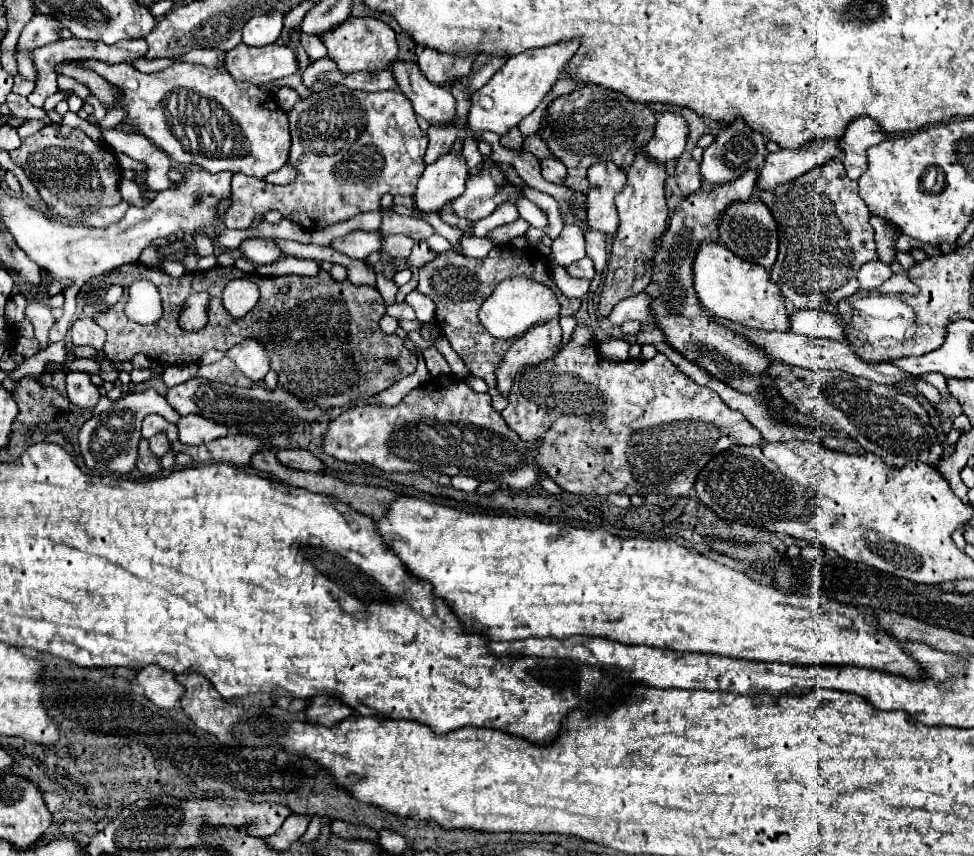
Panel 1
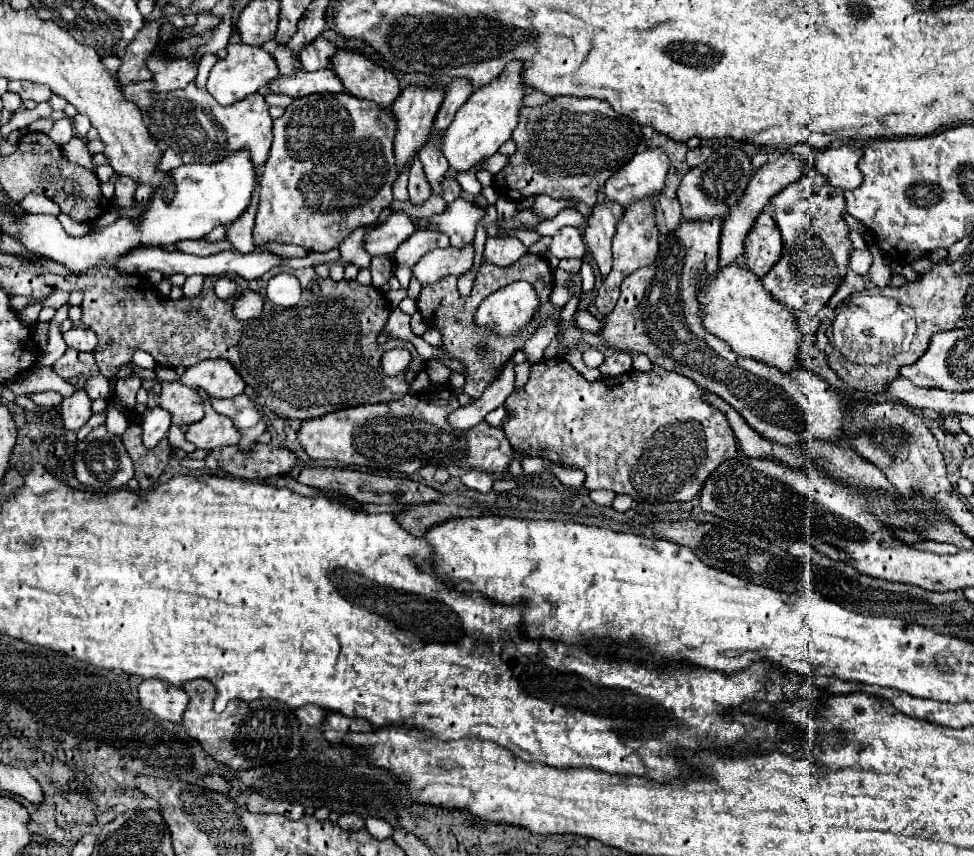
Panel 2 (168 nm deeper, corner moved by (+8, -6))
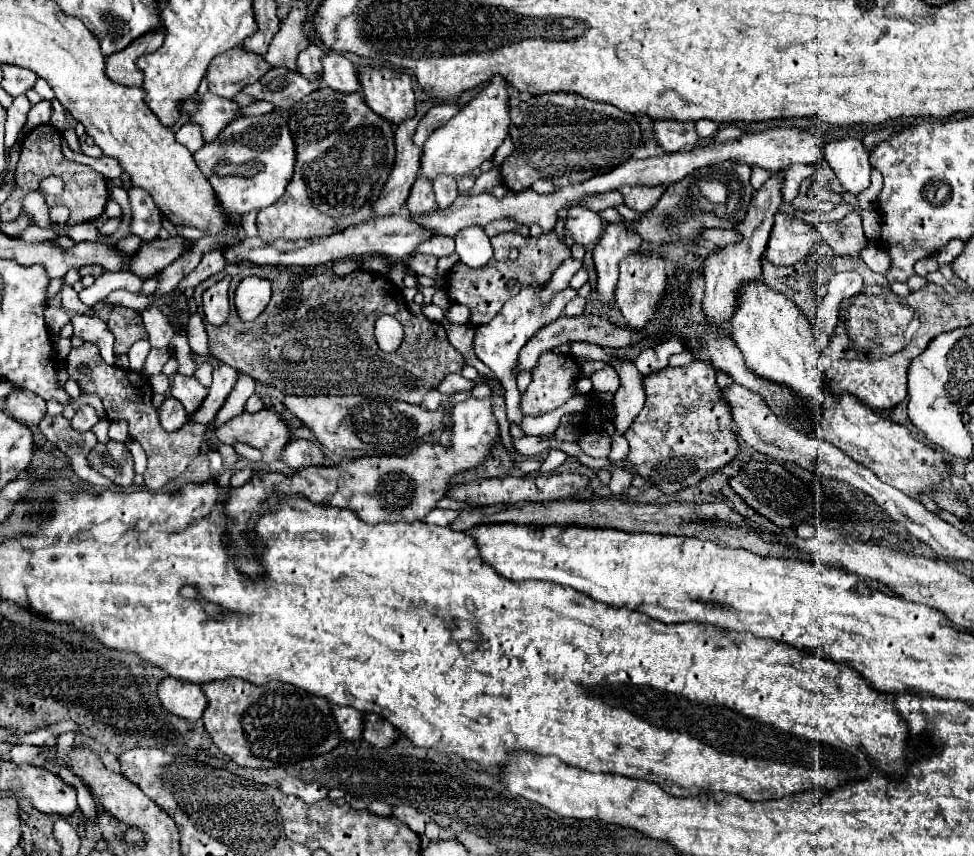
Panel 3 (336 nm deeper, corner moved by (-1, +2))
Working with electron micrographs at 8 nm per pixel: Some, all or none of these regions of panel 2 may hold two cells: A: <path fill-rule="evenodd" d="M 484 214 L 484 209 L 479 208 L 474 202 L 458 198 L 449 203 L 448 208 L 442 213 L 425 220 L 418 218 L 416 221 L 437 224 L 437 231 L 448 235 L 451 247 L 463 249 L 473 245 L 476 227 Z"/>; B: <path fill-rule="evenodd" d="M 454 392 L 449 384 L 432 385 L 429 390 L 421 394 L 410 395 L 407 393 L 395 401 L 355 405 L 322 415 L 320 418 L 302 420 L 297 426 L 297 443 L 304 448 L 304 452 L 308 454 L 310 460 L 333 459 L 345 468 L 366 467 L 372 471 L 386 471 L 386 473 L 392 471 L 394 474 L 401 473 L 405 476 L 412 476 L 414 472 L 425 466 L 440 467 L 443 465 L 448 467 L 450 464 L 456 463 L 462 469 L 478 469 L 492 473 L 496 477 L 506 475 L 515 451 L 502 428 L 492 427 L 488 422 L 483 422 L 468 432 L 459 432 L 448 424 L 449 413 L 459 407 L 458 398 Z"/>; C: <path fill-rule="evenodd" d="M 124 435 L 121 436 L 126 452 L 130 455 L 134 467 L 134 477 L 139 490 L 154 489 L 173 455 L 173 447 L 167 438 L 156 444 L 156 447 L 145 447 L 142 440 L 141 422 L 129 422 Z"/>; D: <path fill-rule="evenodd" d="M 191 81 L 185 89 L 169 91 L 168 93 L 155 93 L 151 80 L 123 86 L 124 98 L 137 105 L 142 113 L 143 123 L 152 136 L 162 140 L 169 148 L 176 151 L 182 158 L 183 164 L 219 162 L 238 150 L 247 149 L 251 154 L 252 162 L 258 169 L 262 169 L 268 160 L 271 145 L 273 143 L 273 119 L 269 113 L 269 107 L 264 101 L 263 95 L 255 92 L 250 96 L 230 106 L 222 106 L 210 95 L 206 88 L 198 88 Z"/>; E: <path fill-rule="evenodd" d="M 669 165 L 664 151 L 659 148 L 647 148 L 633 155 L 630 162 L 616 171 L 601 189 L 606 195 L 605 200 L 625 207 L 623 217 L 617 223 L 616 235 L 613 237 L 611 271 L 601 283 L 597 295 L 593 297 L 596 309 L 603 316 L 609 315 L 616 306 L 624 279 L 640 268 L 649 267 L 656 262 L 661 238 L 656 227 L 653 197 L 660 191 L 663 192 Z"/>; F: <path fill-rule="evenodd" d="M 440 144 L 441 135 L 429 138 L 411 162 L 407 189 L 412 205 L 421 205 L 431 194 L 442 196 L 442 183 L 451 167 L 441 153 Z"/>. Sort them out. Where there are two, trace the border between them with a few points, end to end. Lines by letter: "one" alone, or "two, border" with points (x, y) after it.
A: one
B: one
C: one
D: one
E: two, border (652, 198), (647, 196), (639, 198), (625, 208)
F: two, border (416, 158), (421, 162), (431, 193)

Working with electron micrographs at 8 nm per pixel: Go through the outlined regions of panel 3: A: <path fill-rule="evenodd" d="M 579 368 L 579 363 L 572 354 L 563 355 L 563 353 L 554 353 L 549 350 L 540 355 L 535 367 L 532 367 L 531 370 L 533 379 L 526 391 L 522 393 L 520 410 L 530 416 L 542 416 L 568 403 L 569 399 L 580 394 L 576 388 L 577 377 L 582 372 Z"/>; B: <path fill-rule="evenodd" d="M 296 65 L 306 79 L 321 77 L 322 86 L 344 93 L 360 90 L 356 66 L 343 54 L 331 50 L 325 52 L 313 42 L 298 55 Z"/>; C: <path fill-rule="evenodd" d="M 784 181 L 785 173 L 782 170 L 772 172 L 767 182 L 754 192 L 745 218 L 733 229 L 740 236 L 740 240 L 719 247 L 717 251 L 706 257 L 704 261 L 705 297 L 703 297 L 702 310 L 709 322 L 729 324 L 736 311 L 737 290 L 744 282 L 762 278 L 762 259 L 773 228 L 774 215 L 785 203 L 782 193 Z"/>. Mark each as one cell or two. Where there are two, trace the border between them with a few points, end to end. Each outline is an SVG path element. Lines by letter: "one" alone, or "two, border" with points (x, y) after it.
A: one
B: two, border (325, 52), (320, 58), (321, 76)
C: one

